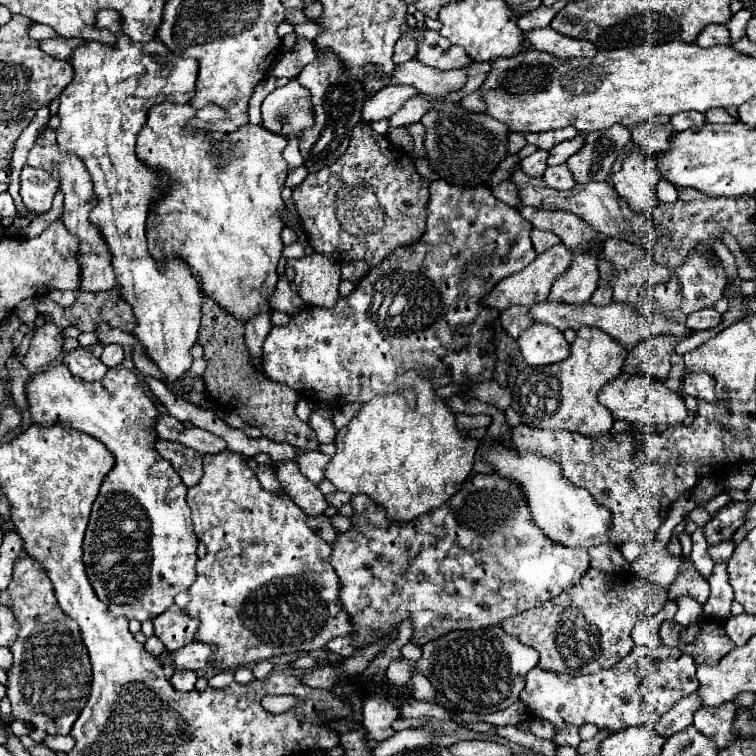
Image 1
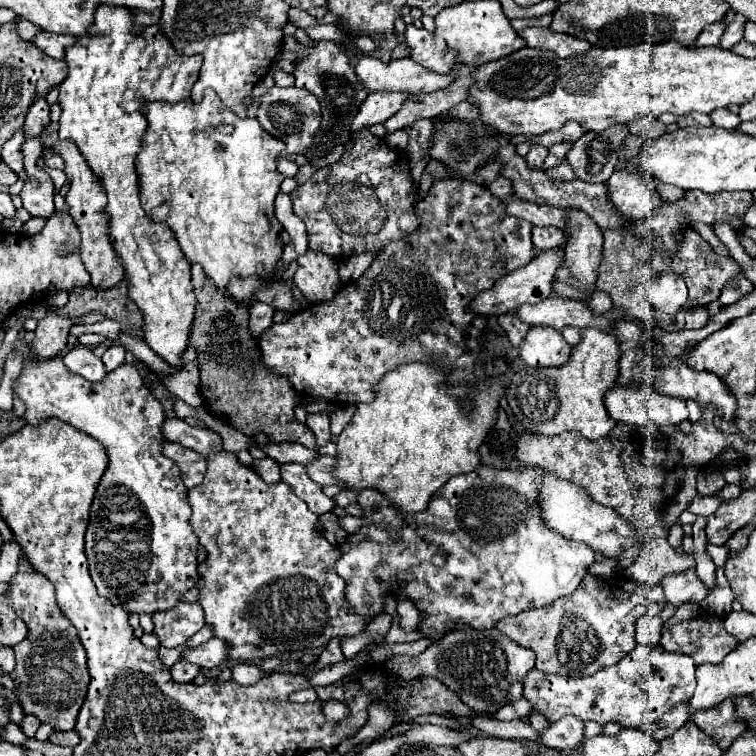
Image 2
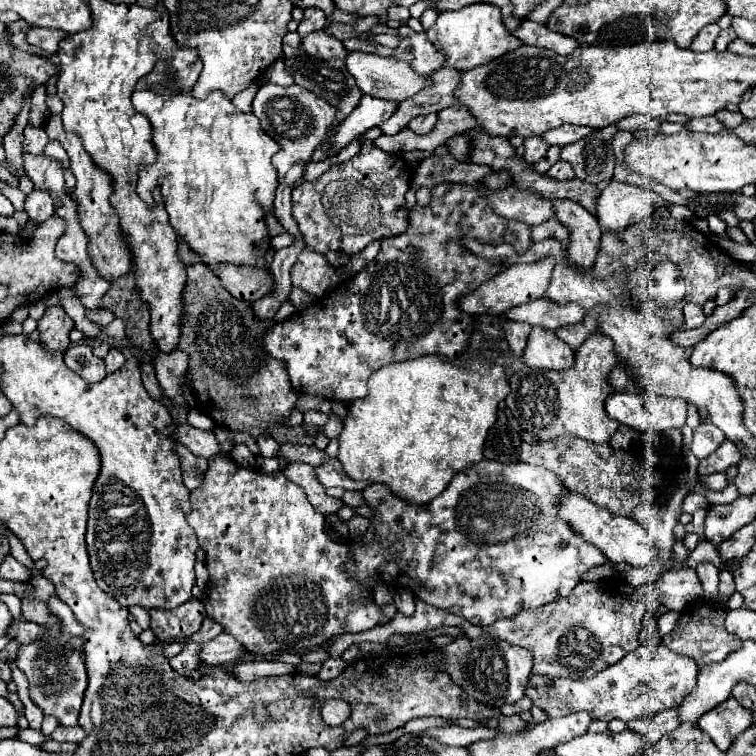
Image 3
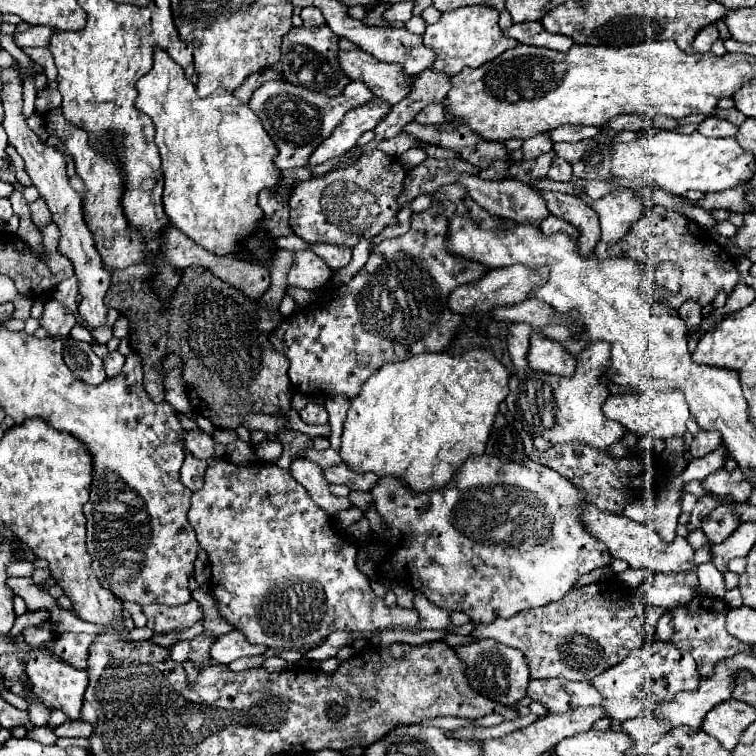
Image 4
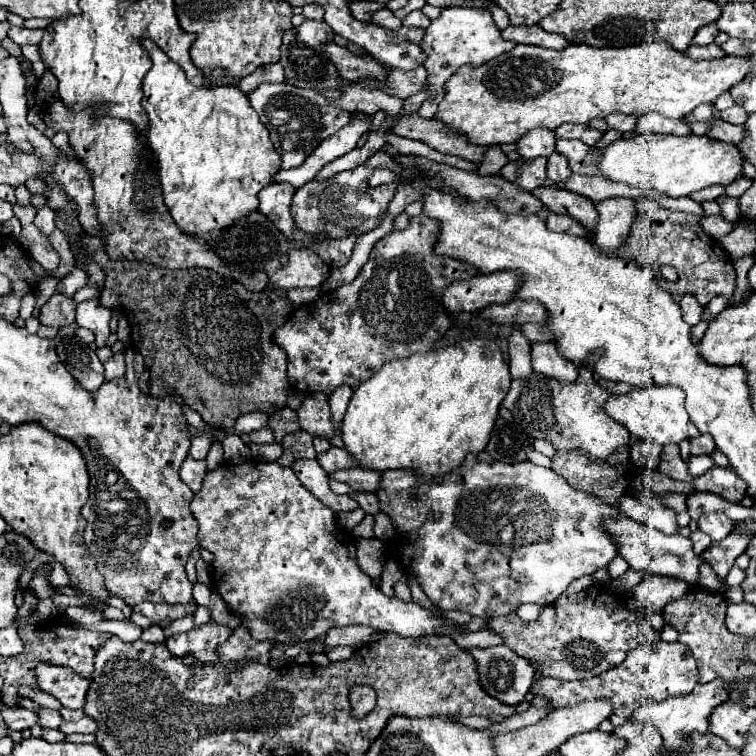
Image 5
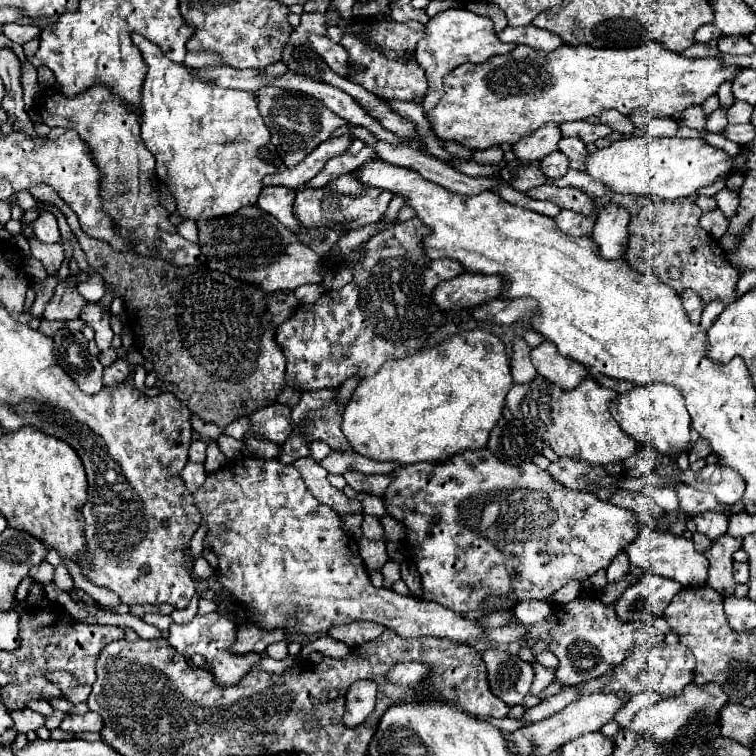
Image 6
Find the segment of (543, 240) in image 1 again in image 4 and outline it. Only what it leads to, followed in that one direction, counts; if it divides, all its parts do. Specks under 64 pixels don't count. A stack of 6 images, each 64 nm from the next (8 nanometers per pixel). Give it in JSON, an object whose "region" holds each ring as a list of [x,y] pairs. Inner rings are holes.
{"region":[[[548,216],[546,220],[542,220],[538,228],[542,230],[542,234],[562,232],[562,234],[570,234],[570,238],[576,238],[576,234],[578,234],[578,230],[576,230],[572,224],[566,224],[566,222],[562,222],[560,218],[556,218],[556,216]]]}

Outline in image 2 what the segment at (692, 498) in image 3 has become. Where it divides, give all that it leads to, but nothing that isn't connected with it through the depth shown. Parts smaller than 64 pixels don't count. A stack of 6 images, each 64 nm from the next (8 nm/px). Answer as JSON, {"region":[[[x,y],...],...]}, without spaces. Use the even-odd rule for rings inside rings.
{"region":[[[697,494],[687,510],[696,515],[708,517],[716,511],[722,502],[723,500],[717,496],[700,496]]]}

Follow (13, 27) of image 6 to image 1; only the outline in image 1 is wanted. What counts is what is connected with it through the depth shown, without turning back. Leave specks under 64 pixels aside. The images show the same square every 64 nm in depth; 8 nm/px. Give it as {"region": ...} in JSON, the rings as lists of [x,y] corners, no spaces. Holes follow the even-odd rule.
{"region":[[[58,36],[58,38],[52,38],[52,40],[42,40],[40,48],[46,54],[50,54],[50,56],[54,56],[58,60],[70,60],[70,54],[80,44],[82,44],[82,40],[78,40],[78,38],[62,38],[62,36]]]}

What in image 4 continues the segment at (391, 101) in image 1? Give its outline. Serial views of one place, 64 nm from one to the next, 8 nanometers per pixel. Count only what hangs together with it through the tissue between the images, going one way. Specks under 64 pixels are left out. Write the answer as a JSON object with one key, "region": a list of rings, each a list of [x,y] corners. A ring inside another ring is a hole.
{"region":[[[382,100],[380,102],[370,102],[370,106],[360,106],[358,110],[350,110],[350,114],[346,114],[346,118],[342,118],[340,126],[336,126],[332,136],[326,138],[314,150],[314,154],[308,160],[308,164],[304,168],[292,170],[288,176],[294,176],[298,182],[300,180],[310,180],[312,178],[312,174],[310,174],[312,166],[346,154],[346,150],[356,146],[356,140],[364,132],[374,130],[376,124],[390,114],[390,110],[392,110],[392,106],[388,102],[382,102]]]}

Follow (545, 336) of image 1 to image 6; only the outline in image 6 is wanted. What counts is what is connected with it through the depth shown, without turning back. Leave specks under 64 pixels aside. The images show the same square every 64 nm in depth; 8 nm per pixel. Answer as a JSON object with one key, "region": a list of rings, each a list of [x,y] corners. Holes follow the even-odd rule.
{"region":[[[548,340],[542,342],[540,346],[532,348],[532,364],[540,376],[548,378],[550,382],[554,382],[566,390],[578,386],[590,374],[590,370],[584,368],[582,364],[560,356],[556,352],[556,346]]]}

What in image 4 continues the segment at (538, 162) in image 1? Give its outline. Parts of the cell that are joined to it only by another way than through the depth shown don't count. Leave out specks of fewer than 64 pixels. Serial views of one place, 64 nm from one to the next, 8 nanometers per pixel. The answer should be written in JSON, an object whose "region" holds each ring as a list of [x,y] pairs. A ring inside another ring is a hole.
{"region":[[[536,134],[528,140],[524,140],[524,144],[522,144],[522,152],[524,152],[526,160],[534,160],[540,154],[550,152],[550,150],[552,150],[552,142],[550,142],[548,134]]]}

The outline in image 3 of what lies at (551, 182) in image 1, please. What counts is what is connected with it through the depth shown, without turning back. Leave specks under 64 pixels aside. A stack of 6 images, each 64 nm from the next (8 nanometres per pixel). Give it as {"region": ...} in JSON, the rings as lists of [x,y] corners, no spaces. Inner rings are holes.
{"region":[[[560,160],[548,170],[548,176],[554,178],[554,180],[570,180],[570,178],[574,178],[574,170],[572,170],[572,166],[568,162]]]}

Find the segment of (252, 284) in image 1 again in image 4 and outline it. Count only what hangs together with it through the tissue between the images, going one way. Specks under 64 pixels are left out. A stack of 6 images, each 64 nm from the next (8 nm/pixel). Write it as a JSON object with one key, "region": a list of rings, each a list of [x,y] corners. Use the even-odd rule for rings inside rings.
{"region":[[[160,48],[154,54],[152,70],[136,82],[136,90],[138,110],[148,114],[156,126],[154,142],[160,150],[164,174],[164,212],[170,222],[204,250],[216,256],[238,256],[238,242],[242,242],[246,234],[254,234],[258,222],[262,222],[258,194],[262,190],[274,190],[280,182],[280,170],[274,166],[278,148],[272,138],[266,134],[250,106],[240,104],[232,92],[216,90],[204,100],[198,98],[196,88],[186,80],[184,70]]]}

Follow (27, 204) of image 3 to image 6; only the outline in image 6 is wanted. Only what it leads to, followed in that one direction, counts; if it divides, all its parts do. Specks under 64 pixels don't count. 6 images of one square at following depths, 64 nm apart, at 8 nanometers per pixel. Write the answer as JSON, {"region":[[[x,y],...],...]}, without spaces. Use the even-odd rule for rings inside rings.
{"region":[[[44,210],[36,220],[34,220],[34,234],[40,242],[56,242],[60,236],[56,218],[52,212]]]}

